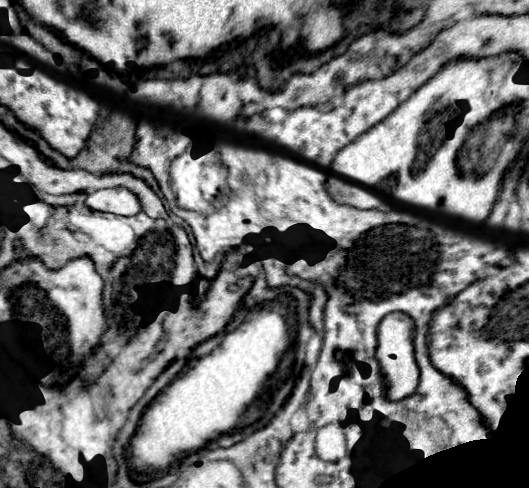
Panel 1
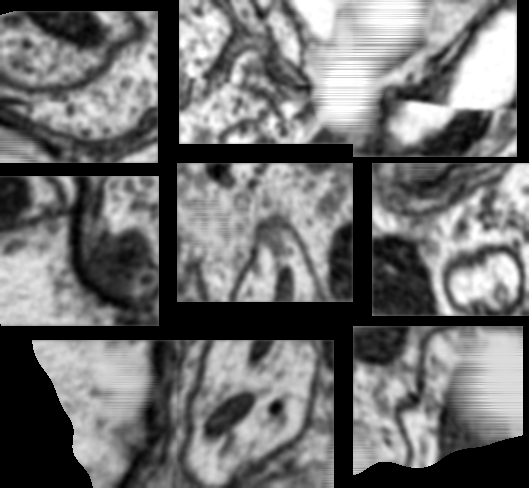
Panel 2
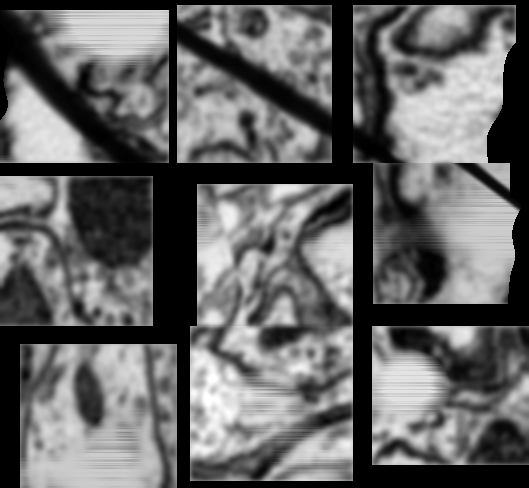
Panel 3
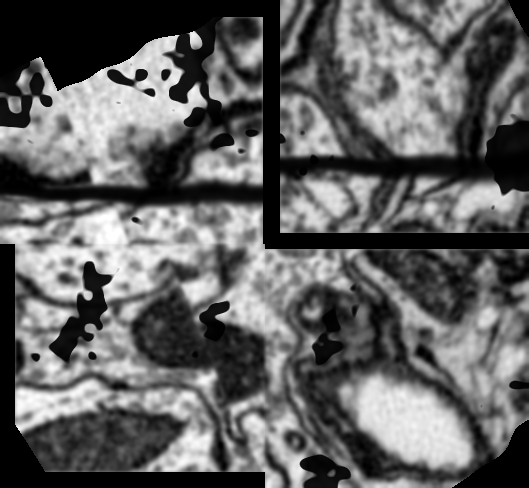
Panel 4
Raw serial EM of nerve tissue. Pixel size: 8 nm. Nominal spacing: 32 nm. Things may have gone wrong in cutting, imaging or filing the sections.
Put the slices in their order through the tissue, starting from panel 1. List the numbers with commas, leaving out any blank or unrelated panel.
1, 3, 4, 2

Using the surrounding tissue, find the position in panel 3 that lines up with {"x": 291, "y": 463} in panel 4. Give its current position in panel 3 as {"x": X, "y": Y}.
{"x": 412, "y": 427}

